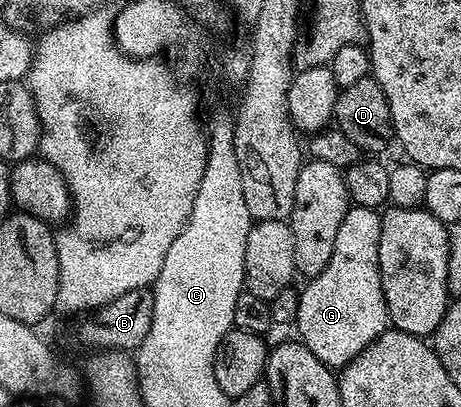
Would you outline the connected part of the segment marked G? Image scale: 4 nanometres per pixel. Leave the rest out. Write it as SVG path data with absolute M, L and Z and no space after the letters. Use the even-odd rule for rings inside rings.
M351 205L337 240L333 243L333 255L321 271L321 275L310 278L299 293L299 310L295 325L303 344L321 359L321 363L332 367L348 365L353 358L373 339L377 339L387 328L387 304L381 287L379 274L379 244L381 243L380 210Z

